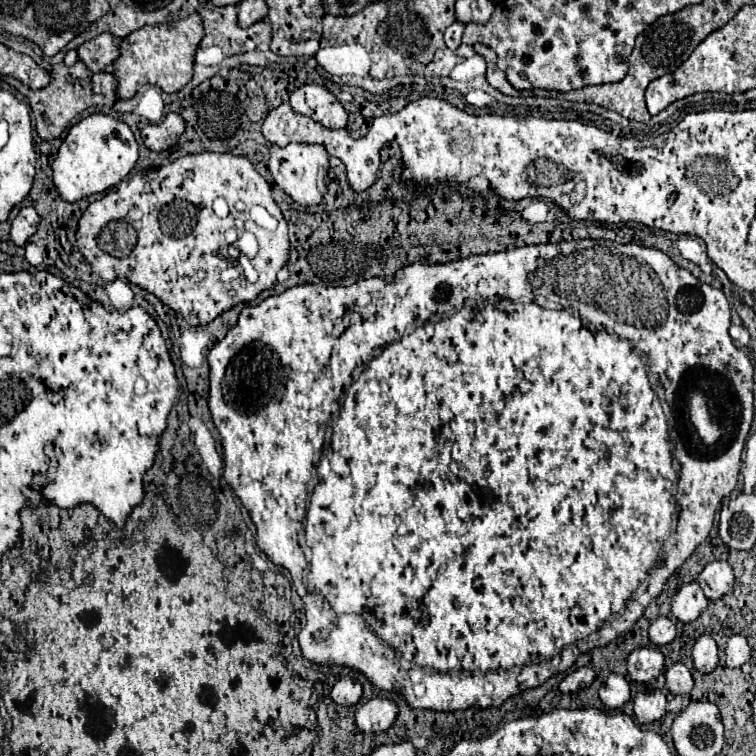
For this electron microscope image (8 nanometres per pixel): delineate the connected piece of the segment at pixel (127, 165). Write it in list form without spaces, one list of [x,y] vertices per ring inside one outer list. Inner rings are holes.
[[[90,114],[74,124],[52,162],[52,182],[64,202],[76,202],[116,186],[138,160],[138,142],[128,124],[106,114]]]

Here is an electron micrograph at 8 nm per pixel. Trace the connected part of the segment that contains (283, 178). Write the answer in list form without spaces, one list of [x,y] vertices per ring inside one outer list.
[[[288,144],[286,148],[272,146],[268,170],[272,172],[274,184],[280,186],[300,206],[318,206],[326,194],[328,174],[328,152],[320,144]]]

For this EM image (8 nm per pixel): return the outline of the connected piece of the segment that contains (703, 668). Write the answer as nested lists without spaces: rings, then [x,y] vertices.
[[[704,634],[696,640],[696,644],[692,648],[692,658],[694,658],[694,668],[700,674],[708,674],[718,666],[718,648],[716,648],[716,642],[712,640],[712,636]]]

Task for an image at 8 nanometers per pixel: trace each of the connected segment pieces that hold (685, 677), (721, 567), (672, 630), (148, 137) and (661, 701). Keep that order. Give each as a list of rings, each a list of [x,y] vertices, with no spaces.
[[[672,664],[664,676],[666,676],[666,688],[672,694],[680,694],[680,696],[690,694],[694,682],[692,682],[690,670],[684,664]]]
[[[716,560],[706,564],[702,574],[698,576],[698,584],[704,590],[704,596],[708,600],[718,600],[724,594],[728,594],[734,586],[734,574],[728,562]]]
[[[656,618],[652,624],[650,624],[650,640],[656,644],[656,646],[664,646],[664,644],[670,644],[676,636],[676,626],[670,618]]]
[[[166,114],[166,118],[162,122],[156,122],[156,124],[146,124],[142,128],[142,140],[144,140],[144,146],[148,150],[154,150],[154,152],[162,152],[170,146],[174,146],[182,132],[184,132],[184,120],[180,114]]]
[[[662,690],[640,692],[632,704],[634,704],[634,716],[638,718],[640,724],[650,724],[666,714],[666,696],[662,694]]]

